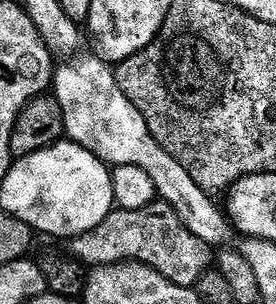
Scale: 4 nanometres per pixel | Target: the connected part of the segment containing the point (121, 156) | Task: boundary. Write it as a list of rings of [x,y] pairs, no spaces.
[[[97,57],[89,58],[75,58],[65,64],[67,67],[57,68],[53,72],[52,98],[62,110],[65,138],[88,149],[88,153],[111,168],[138,166],[152,179],[157,198],[170,204],[170,208],[178,214],[180,221],[192,234],[200,237],[200,241],[207,243],[211,249],[224,246],[236,235],[227,212],[222,207],[218,208],[210,200],[213,198],[202,191],[188,172],[151,137],[142,114],[118,88],[118,80],[111,64]]]

